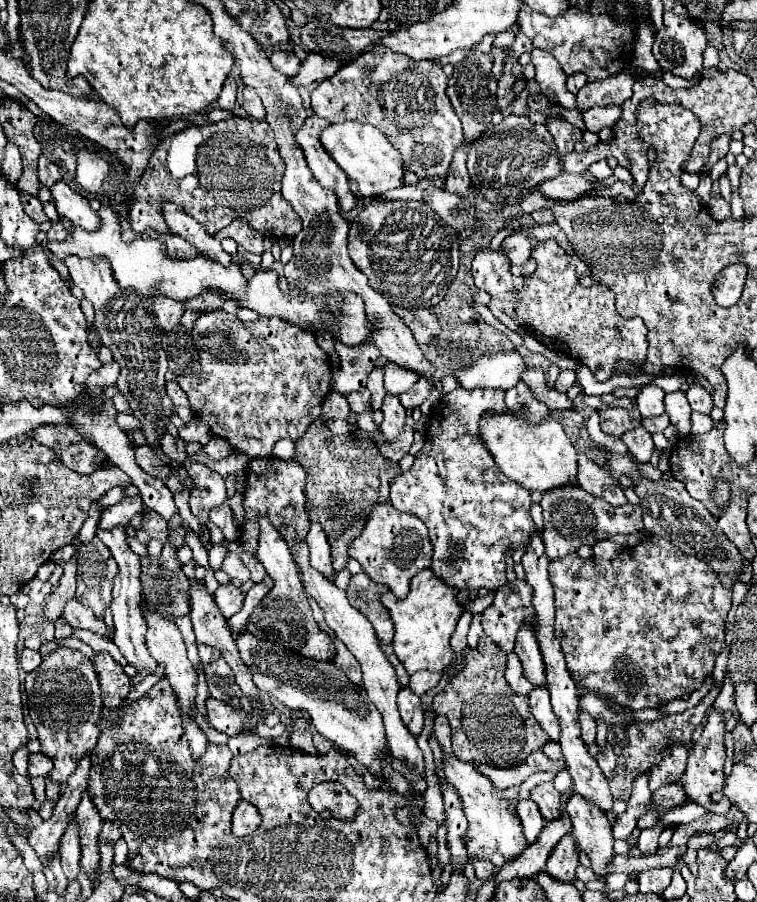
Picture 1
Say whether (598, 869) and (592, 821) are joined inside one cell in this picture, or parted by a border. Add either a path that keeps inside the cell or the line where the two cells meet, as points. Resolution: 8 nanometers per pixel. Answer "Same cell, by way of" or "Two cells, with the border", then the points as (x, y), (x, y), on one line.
Same cell, by way of (599, 866)

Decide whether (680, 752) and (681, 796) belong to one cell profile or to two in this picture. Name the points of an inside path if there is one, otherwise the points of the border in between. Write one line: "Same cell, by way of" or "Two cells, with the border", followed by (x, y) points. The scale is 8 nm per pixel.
Two cells, with the border (652, 794), (656, 793), (661, 787), (668, 785), (670, 782), (680, 781)

